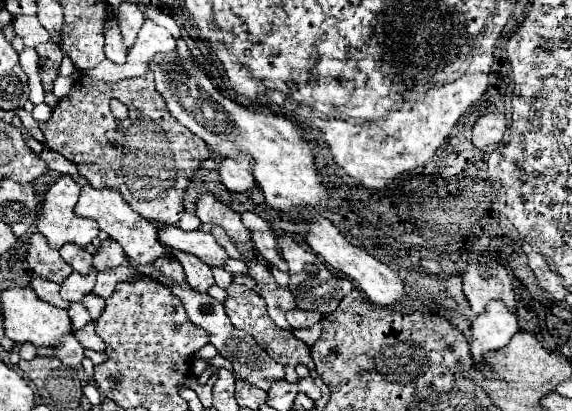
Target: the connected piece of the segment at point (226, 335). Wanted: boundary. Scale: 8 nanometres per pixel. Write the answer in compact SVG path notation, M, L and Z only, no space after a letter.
M157 277L155 281L159 281L165 287L169 287L169 291L175 297L181 299L181 303L183 303L183 307L187 311L187 317L191 319L191 323L207 331L209 343L217 349L217 353L223 359L227 359L231 363L235 377L239 377L243 381L249 381L249 385L257 385L259 389L267 391L271 387L273 379L277 379L277 377L271 377L273 373L285 373L284 367L276 361L273 361L245 331L239 331L239 329L235 329L231 325L231 321L229 321L229 317L227 317L227 313L225 313L225 309L223 309L223 305L219 301L215 301L209 295L201 295L201 293L197 293L193 289L185 289L185 287L179 287L179 285L171 285L167 277Z

